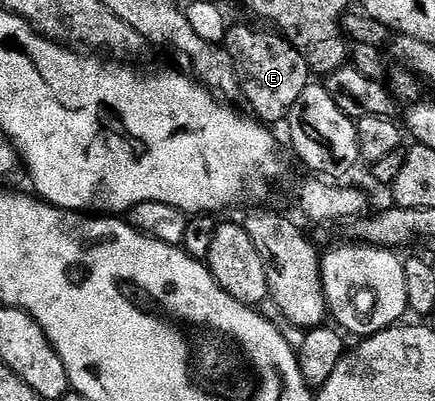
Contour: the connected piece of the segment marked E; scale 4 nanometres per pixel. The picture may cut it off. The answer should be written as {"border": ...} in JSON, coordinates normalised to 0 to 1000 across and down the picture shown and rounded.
{"border":[[[529,65],[513,120],[529,137],[552,234],[572,254],[575,272],[584,277],[579,284],[602,309],[630,312],[644,297],[646,304],[662,299],[664,274],[678,252],[687,252],[687,232],[715,214],[715,180],[687,122],[678,122],[653,87],[618,77]]]}

